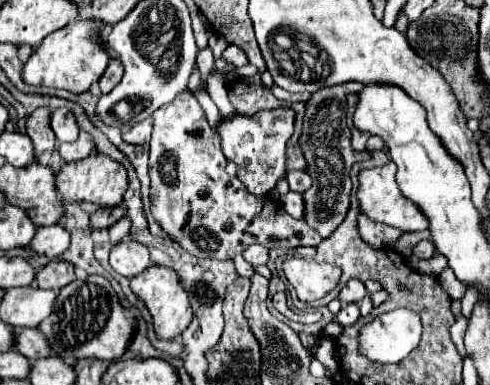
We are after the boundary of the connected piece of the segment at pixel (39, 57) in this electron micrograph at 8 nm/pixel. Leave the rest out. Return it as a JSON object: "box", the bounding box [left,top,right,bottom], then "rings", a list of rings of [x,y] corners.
{"box":[21,20,109,94],"rings":[[[75,20],[71,22],[71,26],[65,26],[63,30],[49,34],[43,40],[43,46],[39,46],[39,50],[33,50],[31,58],[23,66],[23,72],[21,72],[23,82],[33,86],[63,88],[73,94],[87,92],[89,86],[103,76],[109,64],[107,54],[103,54],[103,50],[99,50],[99,46],[95,46],[95,42],[89,40],[91,26],[95,26],[95,30],[101,30],[105,24],[95,20]]]}

